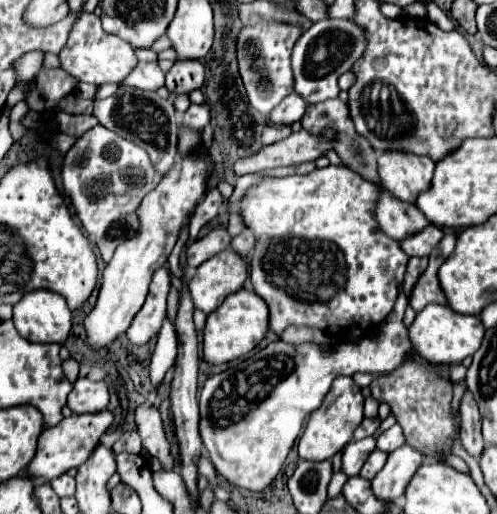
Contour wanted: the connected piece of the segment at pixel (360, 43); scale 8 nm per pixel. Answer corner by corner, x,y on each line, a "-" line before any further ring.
323,19
313,23
297,41
293,49
293,73
295,73
295,91
305,97
309,103
321,103
335,99
339,95
337,79
339,75
351,71
351,67
361,59
367,39
365,29
349,19

